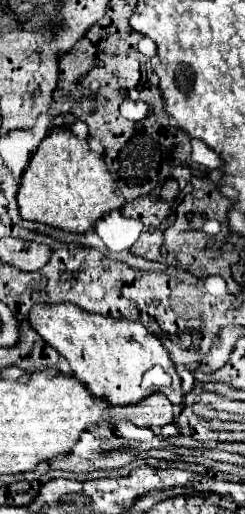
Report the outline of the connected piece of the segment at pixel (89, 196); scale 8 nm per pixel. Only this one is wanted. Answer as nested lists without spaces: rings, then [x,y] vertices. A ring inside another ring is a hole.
[[[56,127],[44,137],[22,175],[16,199],[22,219],[46,223],[66,233],[86,233],[108,211],[122,209],[126,203],[106,169],[104,157],[94,153],[88,141],[78,139],[68,127]]]

